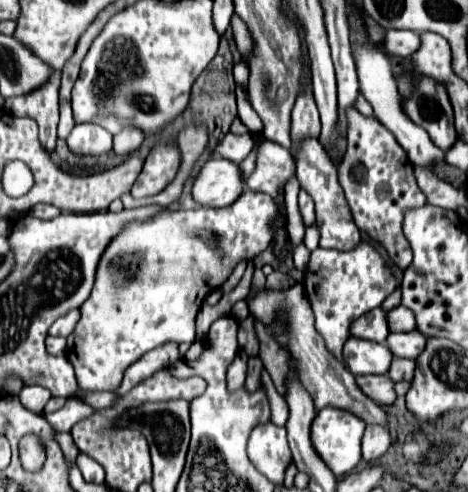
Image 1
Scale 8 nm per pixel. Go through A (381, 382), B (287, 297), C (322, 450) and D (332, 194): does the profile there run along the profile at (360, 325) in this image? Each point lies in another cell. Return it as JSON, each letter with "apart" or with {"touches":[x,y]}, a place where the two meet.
{"A":"apart","B":"apart","C":"apart","D":"apart"}

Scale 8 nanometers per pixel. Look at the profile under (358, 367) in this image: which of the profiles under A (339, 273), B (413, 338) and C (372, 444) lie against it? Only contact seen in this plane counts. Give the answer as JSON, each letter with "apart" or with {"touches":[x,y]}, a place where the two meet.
{"A":{"touches":[341,350]},"B":{"touches":[389,350]},"C":"apart"}

